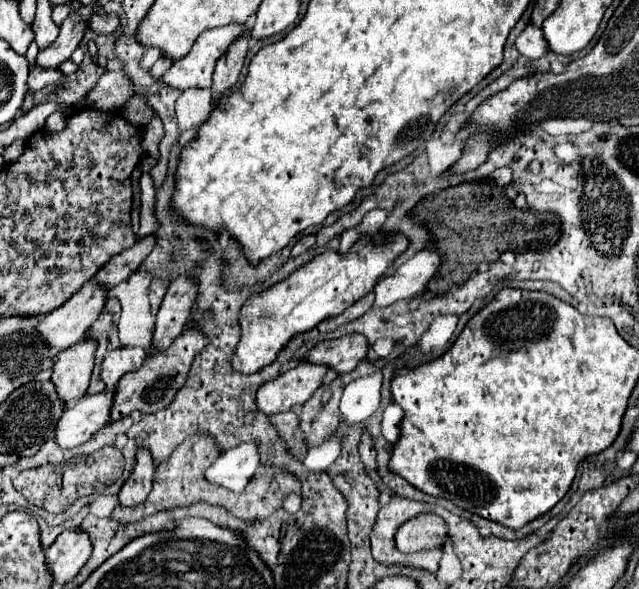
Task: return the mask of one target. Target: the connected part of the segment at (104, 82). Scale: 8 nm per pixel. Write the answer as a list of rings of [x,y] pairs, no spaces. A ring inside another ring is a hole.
[[[105,71],[85,99],[87,107],[91,109],[117,111],[131,95],[133,95],[133,85],[121,71]]]

